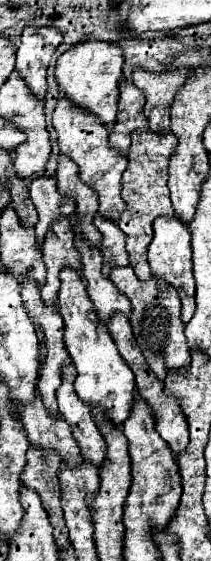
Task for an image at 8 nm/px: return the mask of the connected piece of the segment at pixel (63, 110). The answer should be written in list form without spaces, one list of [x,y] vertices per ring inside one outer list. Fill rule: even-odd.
[[[61,97],[53,111],[53,127],[59,135],[61,153],[79,165],[81,179],[99,193],[99,213],[117,221],[125,209],[125,201],[121,199],[121,175],[127,167],[127,157],[109,145],[109,129],[103,127],[95,115],[87,115],[81,107],[75,107],[67,97]]]

